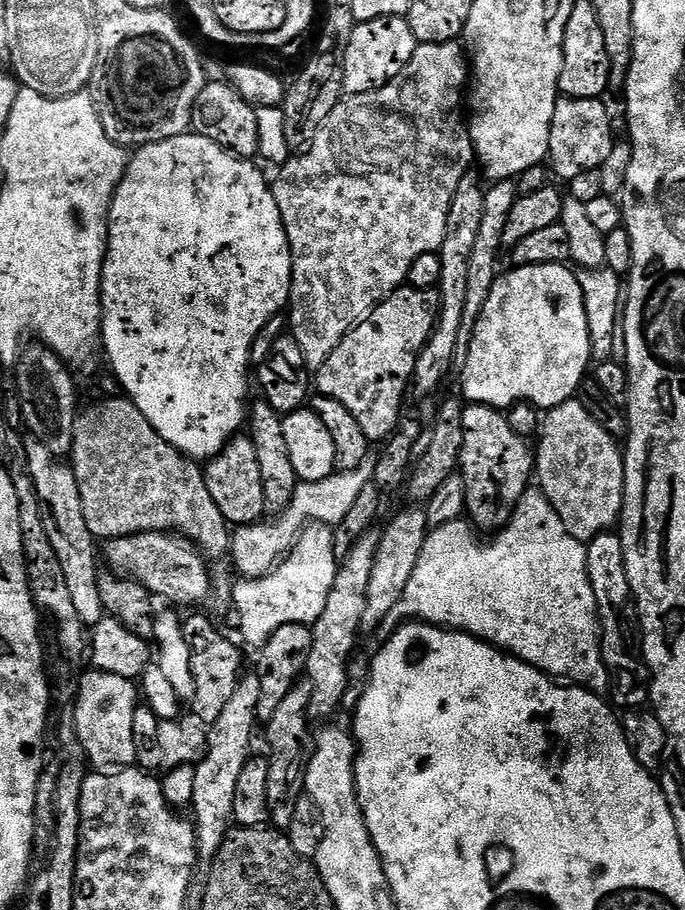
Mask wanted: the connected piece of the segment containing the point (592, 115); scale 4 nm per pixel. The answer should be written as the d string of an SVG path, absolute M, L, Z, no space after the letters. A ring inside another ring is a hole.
M565 95L557 99L548 147L548 160L553 177L561 176L564 182L570 182L578 178L578 174L597 171L602 162L606 162L614 143L614 135L612 136L612 116L604 103L603 99L570 98Z

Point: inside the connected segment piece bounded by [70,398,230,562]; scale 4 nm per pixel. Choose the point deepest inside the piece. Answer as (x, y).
(132, 481)

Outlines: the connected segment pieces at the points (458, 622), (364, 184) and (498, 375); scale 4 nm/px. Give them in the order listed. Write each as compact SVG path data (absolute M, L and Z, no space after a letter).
M530 486L522 494L520 501L516 503L516 508L512 512L512 517L503 532L495 537L493 544L484 544L479 540L477 529L473 527L467 519L461 518L454 522L446 522L446 526L438 526L429 531L426 542L422 546L422 554L418 558L418 566L414 566L414 575L411 576L398 606L382 618L378 632L381 637L387 638L405 622L423 622L425 624L434 624L441 628L451 628L458 632L469 632L471 636L477 636L487 644L494 645L501 652L506 652L510 656L517 656L522 662L534 666L539 672L545 672L546 675L555 678L560 682L571 682L573 685L586 688L590 692L604 694L609 691L608 675L606 666L602 662L600 653L600 622L596 614L596 599L594 590L590 590L590 578L586 574L586 544L585 541L574 538L566 526L562 526L562 518L558 518L558 510L550 506L546 494L540 491L539 487Z
M457 41L442 42L441 44L417 44L414 58L386 86L374 90L370 94L357 96L345 95L336 106L326 122L317 132L317 136L299 154L293 155L284 164L279 165L280 172L274 176L272 193L278 202L280 217L286 230L286 238L292 255L292 294L290 307L286 312L286 324L290 334L302 346L302 358L306 358L309 373L314 374L338 350L342 338L350 334L370 315L390 293L396 291L408 279L410 266L414 266L418 254L427 252L439 253L442 238L446 238L446 218L450 214L450 202L454 202L454 194L458 190L458 182L473 167L474 153L472 139L468 133L466 119L466 89L470 84L470 64L466 52Z
M531 264L525 268L513 267L511 271L505 276L504 273L497 275L490 298L486 298L486 306L482 306L476 320L466 366L458 372L463 399L497 410L507 410L514 404L523 403L537 410L551 410L577 395L580 383L587 372L589 375L593 363L582 286L577 273L563 264Z

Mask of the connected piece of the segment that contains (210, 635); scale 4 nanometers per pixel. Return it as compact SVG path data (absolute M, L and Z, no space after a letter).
M204 616L185 619L183 626L184 637L192 651L190 670L194 674L194 698L190 701L190 708L196 711L198 719L205 720L205 725L210 726L218 718L218 714L226 710L226 702L234 698L234 690L245 671L244 656L240 653L241 645L227 640Z

